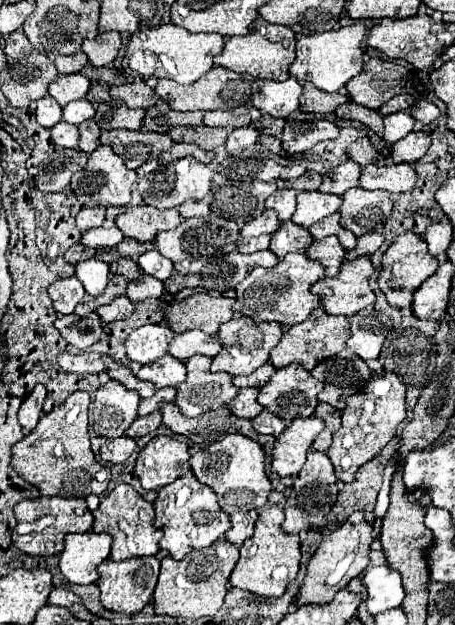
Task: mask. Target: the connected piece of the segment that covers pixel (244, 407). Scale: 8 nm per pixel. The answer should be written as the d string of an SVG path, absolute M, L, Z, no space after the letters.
M241 389L239 395L229 403L229 409L237 415L237 417L243 417L243 419L255 419L263 407L257 403L257 395L259 395L259 389Z

